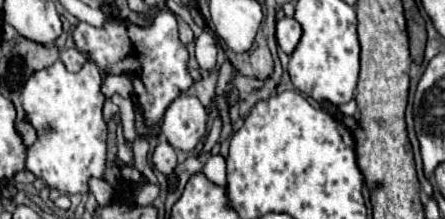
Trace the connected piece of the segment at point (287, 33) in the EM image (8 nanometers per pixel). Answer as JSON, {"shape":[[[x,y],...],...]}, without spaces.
{"shape":[[[295,18],[277,20],[277,44],[285,54],[291,54],[297,48],[301,34],[303,30]]]}

